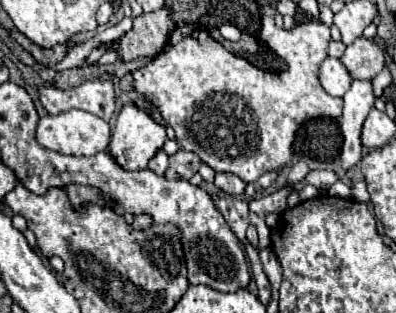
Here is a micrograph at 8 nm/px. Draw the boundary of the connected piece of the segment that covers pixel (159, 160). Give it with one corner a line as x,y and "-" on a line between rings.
158,150
156,154
154,154
154,158
148,162
148,168
152,170
152,172
156,172
156,174
164,174
166,172
166,168
168,168
168,154
164,152
164,150

